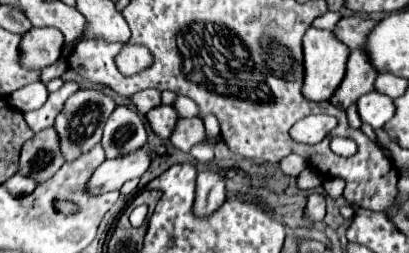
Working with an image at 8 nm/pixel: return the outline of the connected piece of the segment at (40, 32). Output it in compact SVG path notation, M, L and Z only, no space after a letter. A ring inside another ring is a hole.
M30 28L20 42L20 64L42 70L60 58L62 46L64 36L58 28Z

